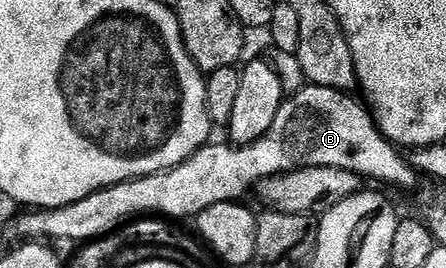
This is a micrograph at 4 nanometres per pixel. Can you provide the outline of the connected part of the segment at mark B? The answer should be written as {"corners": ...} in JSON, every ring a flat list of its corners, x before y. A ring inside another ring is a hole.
{"corners":[[312,85,302,86,281,100,279,113,275,113,275,121,271,121,271,129,263,133,253,143,230,145,228,142,210,142,200,147,187,161,180,163,169,171,160,171,147,177,132,179,126,183,116,183,102,191,83,197,83,201,75,201,66,207,52,209,29,209,21,220,18,218,17,231,26,240,53,241,49,239,70,239,73,245,84,245,103,235,112,235,122,225,136,220,138,217,164,217,166,220,189,219,196,220,203,209,211,209,211,205,219,205,230,201,241,201,245,194,252,192,262,179,272,175,282,175,284,171,294,171,300,167,334,167,347,169,361,176,362,180,374,179,377,183,386,183,389,187,413,187,419,179,419,173,413,168,412,162,405,159,400,150,390,143,376,123,364,102,353,100,352,94,326,87]]}

